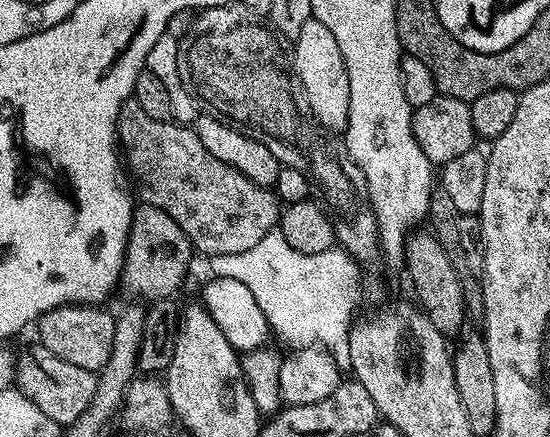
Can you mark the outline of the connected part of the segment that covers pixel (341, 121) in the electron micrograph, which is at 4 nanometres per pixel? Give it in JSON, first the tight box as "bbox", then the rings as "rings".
{"bbox":[293,18,349,133],"rings":[[[314,18],[305,22],[301,34],[293,41],[293,72],[315,123],[326,131],[342,133],[349,122],[349,74],[345,70],[345,58],[341,58],[341,49],[337,47],[337,38],[333,38],[329,26],[321,26]]]}

